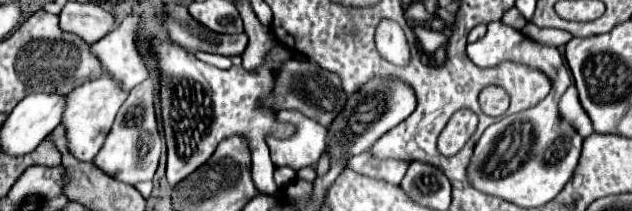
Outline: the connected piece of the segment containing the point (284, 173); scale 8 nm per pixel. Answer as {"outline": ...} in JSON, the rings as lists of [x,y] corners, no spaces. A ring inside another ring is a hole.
{"outline":[[[277,167],[275,169],[275,183],[279,185],[279,189],[283,189],[295,179],[295,175],[297,175],[297,171],[291,167]]]}

